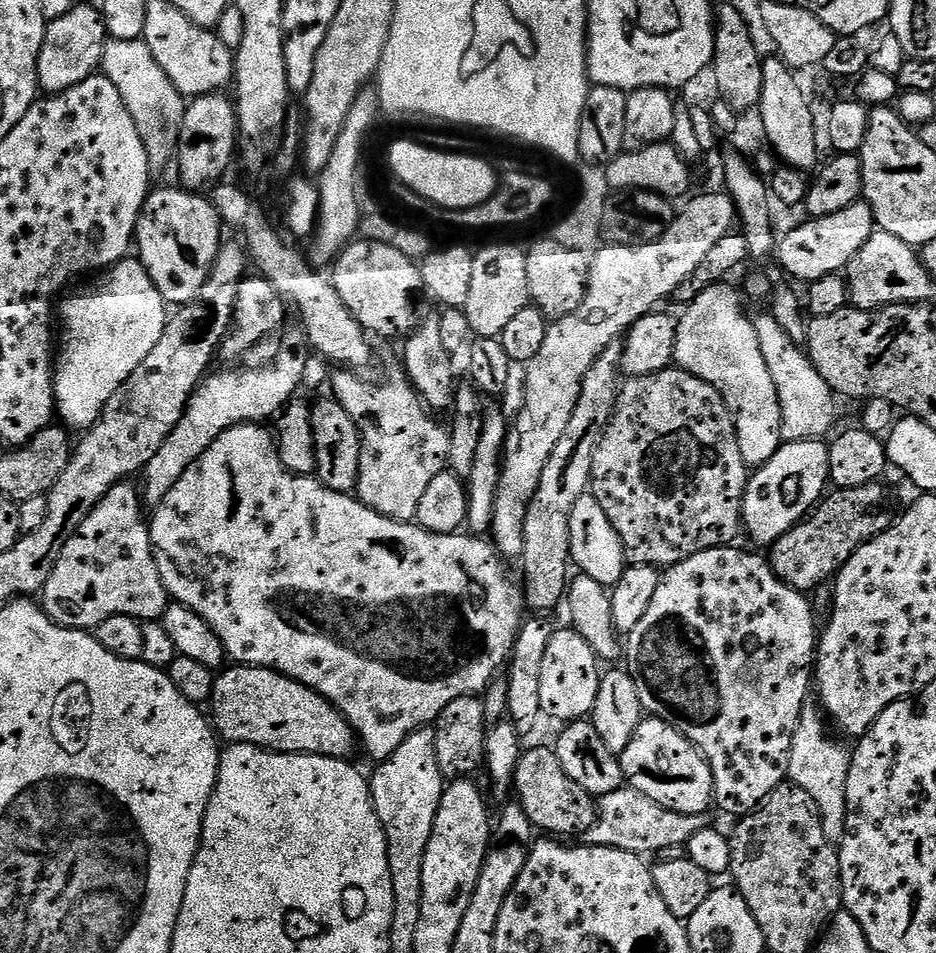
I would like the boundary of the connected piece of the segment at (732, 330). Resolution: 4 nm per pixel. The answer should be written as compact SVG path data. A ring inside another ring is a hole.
M725 282L702 290L702 294L681 311L684 313L679 313L672 358L675 367L686 369L720 391L736 423L742 458L749 469L757 470L770 462L782 445L780 427L784 419L776 380L768 359L762 354L753 317L744 313L745 301L730 285Z

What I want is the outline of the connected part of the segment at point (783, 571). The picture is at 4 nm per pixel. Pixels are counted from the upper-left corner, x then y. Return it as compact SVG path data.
M883 483L833 491L833 496L820 500L818 507L807 518L782 534L770 546L772 569L782 582L794 590L812 594L815 588L831 581L840 568L860 547L878 534L891 528L894 515L888 509L888 492Z

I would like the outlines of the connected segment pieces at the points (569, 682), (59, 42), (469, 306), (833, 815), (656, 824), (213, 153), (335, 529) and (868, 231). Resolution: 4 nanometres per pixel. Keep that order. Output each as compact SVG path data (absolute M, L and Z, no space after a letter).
M571 626L557 627L550 638L550 646L546 646L546 658L542 658L541 697L542 713L545 717L553 716L560 722L571 722L591 717L594 706L598 702L600 677L602 675L601 661L594 654L592 644L582 638Z
M77 3L62 18L47 21L38 58L39 87L45 93L65 92L101 71L104 47L110 41L99 7Z
M492 244L474 255L474 275L470 277L470 298L463 309L473 333L480 338L498 338L502 330L523 308L529 307L530 278L526 274L526 252L512 244Z
M805 714L800 717L792 739L788 780L802 790L806 790L806 794L810 794L810 798L814 798L814 802L818 802L826 838L830 838L833 842L839 842L844 839L844 823L848 813L846 786L852 758L849 749L844 749L838 741L828 737L829 725L826 723L825 717L820 716Z
M625 786L599 797L596 824L590 832L583 833L582 840L588 846L606 846L637 854L664 852L667 848L683 849L698 830L709 827L708 819L707 815L691 816L666 810L658 806L654 798L646 798L646 794Z
M212 92L207 96L197 96L185 107L184 118L180 123L178 139L174 149L174 164L180 167L179 183L188 190L208 190L221 183L232 164L232 159L238 156L238 137L240 123L236 121L236 106L231 99L220 92Z
M239 424L239 425L238 425L238 426L234 426L234 427L233 427L233 428L231 428L231 429L230 429L230 430L226 430L226 431L225 431L225 432L224 432L224 433L223 433L223 434L222 434L222 435L220 435L220 436L219 436L219 438L218 438L218 439L216 439L216 441L215 441L215 442L214 442L214 443L212 443L212 445L211 445L211 446L210 446L210 450L206 450L206 454L202 454L202 458L198 458L198 459L197 459L197 460L196 460L196 461L195 461L195 462L193 462L193 464L192 464L192 465L191 465L191 466L189 466L189 467L188 467L188 469L187 469L187 470L186 470L186 474L182 474L182 478L178 478L178 482L174 482L174 490L170 490L170 494L166 494L166 498L165 498L165 499L164 499L164 501L162 501L162 502L161 502L161 503L160 503L160 504L158 504L158 505L155 505L155 508L154 508L154 511L153 511L153 512L156 512L156 513L154 513L154 514L153 514L153 513L151 513L151 516L150 516L150 527L151 527L151 529L152 529L152 547L153 547L153 549L154 549L154 551L155 551L155 554L156 554L156 565L157 565L157 566L158 566L158 570L159 570L159 571L160 571L160 577L161 577L161 578L162 578L162 582L163 582L163 583L164 583L164 585L165 585L165 586L166 586L166 590L167 590L167 591L168 591L168 594L169 594L169 597L171 597L171 599L172 599L172 600L173 600L173 601L175 601L175 603L177 603L177 604L184 604L184 605L186 605L186 606L187 606L187 608L189 608L189 609L190 609L190 610L194 610L194 614L198 614L198 615L199 615L199 616L200 616L200 617L202 617L202 618L203 618L203 620L205 620L205 622L206 622L206 623L208 623L208 625L210 625L210 626L211 626L211 627L212 627L212 629L213 629L213 630L214 630L214 634L218 634L218 638L222 638L222 646L223 646L223 647L224 647L224 651L225 651L225 653L226 653L226 656L227 656L227 659L228 659L228 660L229 660L229 661L232 661L232 662L235 662L235 663L236 663L236 664L237 664L237 665L240 665L240 666L251 666L251 667L253 667L253 668L272 668L272 669L273 669L273 670L275 670L275 671L276 671L276 672L281 672L281 674L283 674L283 675L284 675L284 676L288 676L288 677L290 677L290 678L291 678L291 680L296 680L296 681L298 681L298 683L299 683L299 684L305 684L305 685L306 685L306 686L307 686L307 688L312 688L312 689L314 689L314 691L315 691L315 692L317 692L317 693L318 693L318 694L322 694L322 698L326 698L326 699L327 699L327 700L329 700L329 701L330 701L330 702L331 702L331 703L332 703L332 704L333 704L333 706L334 706L334 707L335 707L335 708L337 708L337 709L338 709L338 710L339 710L339 711L340 711L340 713L341 713L341 714L342 714L342 715L343 715L343 716L344 716L344 717L346 717L346 719L347 719L347 720L348 720L348 721L349 721L349 722L350 722L350 726L351 726L351 727L352 727L352 729L353 729L353 730L355 730L355 731L356 731L356 739L357 739L357 741L358 741L358 744L359 744L359 747L360 747L360 748L361 748L361 749L363 749L363 748L365 748L365 750L366 750L366 751L368 751L368 752L369 752L369 754L370 754L370 755L372 755L372 756L373 756L373 758L374 758L374 759L373 759L373 761L376 761L376 762L379 762L379 761L381 761L381 760L385 760L385 759L386 759L386 758L390 758L390 754L394 754L394 750L398 750L398 746L402 746L402 742L406 742L406 738L407 738L407 737L408 737L408 735L410 735L410 734L411 734L411 732L416 732L416 731L418 731L418 730L419 730L419 728L427 728L427 727L429 727L429 725L431 725L431 724L432 724L432 723L433 723L433 722L434 722L434 721L435 721L435 720L437 720L437 719L438 719L438 717L440 717L440 715L441 715L441 714L442 714L442 710L446 710L446 706L450 706L450 702L454 702L454 698L458 698L458 697L459 697L459 696L470 696L470 695L473 695L473 694L480 694L480 693L483 693L483 692L484 692L484 691L485 691L485 689L487 689L487 687L488 687L488 685L489 685L489 684L491 684L491 683L492 683L492 681L493 681L493 680L495 680L495 679L497 679L497 676L498 676L498 673L499 673L499 672L496 672L496 671L498 671L498 670L499 670L499 668L500 668L500 667L501 667L501 668L500 668L500 671L501 671L501 669L503 669L503 668L504 668L504 667L505 667L505 665L507 665L507 664L508 664L508 663L509 663L509 660L510 660L510 657L511 657L511 655L512 655L512 649L513 649L513 648L515 648L515 646L516 646L516 635L517 635L517 634L519 634L519 632L520 632L520 626L521 626L521 623L522 623L522 615L521 615L521 616L520 616L520 611L522 611L522 610L523 610L523 611L525 611L525 608L526 608L526 605L525 605L525 602L524 602L524 593L523 593L523 591L520 591L520 590L517 590L517 589L516 589L516 592L515 592L515 590L514 590L514 589L512 589L512 584L511 584L511 582L510 582L510 581L508 581L508 572L507 572L507 570L506 570L506 569L504 569L504 567L506 567L506 564L505 564L505 561L504 561L504 560L503 560L503 559L502 559L502 557L501 557L501 555L500 555L500 553L499 553L499 552L497 552L497 551L496 551L496 549L495 549L495 547L493 547L493 545L492 545L492 544L491 544L491 543L489 543L489 541L488 541L488 540L487 540L487 539L484 539L484 538L481 538L481 537L478 537L478 536L474 536L474 535L471 535L471 534L463 534L463 535L464 535L464 536L460 536L460 535L461 535L461 534L445 534L445 533L443 533L443 532L428 532L428 531L427 531L427 530L426 530L426 529L425 529L425 528L422 528L422 527L420 527L420 525L419 525L419 523L416 523L416 522L405 522L405 521L402 521L402 520L391 520L391 519L390 519L390 518L386 518L386 517L385 517L385 516L383 516L383 515L382 515L382 514L378 514L378 513L377 513L377 512L375 512L375 510L374 510L374 509L372 509L372 508L367 508L367 507L366 507L366 505L364 505L364 504L362 504L362 503L360 503L360 501L359 501L359 499L357 499L357 497L356 497L356 496L355 496L355 495L352 495L352 494L345 494L345 493L343 493L343 492L335 492L335 491L334 491L334 490L330 490L330 489L329 489L329 488L328 488L328 487L326 487L326 486L325 486L325 485L324 485L324 484L321 484L321 483L320 483L320 481L319 481L319 479L316 479L316 478L313 478L313 477L312 477L312 476L295 476L295 474L293 474L293 472L288 472L288 471L287 471L287 470L286 470L286 466L282 466L282 462L281 462L281 461L280 461L280 452L279 452L279 451L278 451L278 449L277 449L277 448L276 448L276 442L275 442L275 439L274 439L274 436L273 436L273 433L272 433L272 432L271 432L271 431L269 431L269 429L268 429L268 432L267 432L267 430L266 430L266 429L264 429L264 428L267 428L267 427L264 427L264 426L261 426L261 425L260 425L260 424Z
M857 202L846 206L846 210L838 214L818 216L807 222L809 224L798 225L778 244L778 260L780 256L781 266L793 276L793 281L811 282L820 280L823 276L843 273L878 228L876 213L867 202Z

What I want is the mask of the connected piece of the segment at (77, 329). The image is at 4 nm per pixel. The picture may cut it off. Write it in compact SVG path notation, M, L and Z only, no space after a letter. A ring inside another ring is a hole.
M125 258L107 273L104 285L97 292L84 292L81 296L63 297L58 308L58 320L64 323L64 341L58 344L58 363L54 368L56 412L69 429L91 429L99 420L104 407L122 385L142 366L142 361L162 338L170 312L162 294L154 286L148 271L136 258Z

